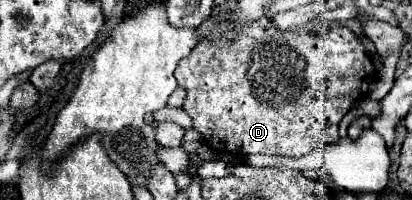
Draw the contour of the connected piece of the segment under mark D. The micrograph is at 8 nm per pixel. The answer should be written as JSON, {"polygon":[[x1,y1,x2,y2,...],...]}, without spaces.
{"polygon":[[262,17,258,21,246,23,240,27,240,31,234,35,234,39,228,39,220,35,218,39,202,39,192,53,182,59,176,67,176,81,186,91,186,99,182,109,192,117,192,129,196,129,214,151,228,151,234,155,250,155,250,153,266,153,266,155,284,155,284,157,302,157,308,155,312,149,322,147,324,143,332,143,338,139,338,125,342,117,360,101,366,97,370,83,374,81,374,65,370,57,360,47,356,35,348,27,332,27,328,33,300,33,298,29,276,29,274,23,268,17]]}

